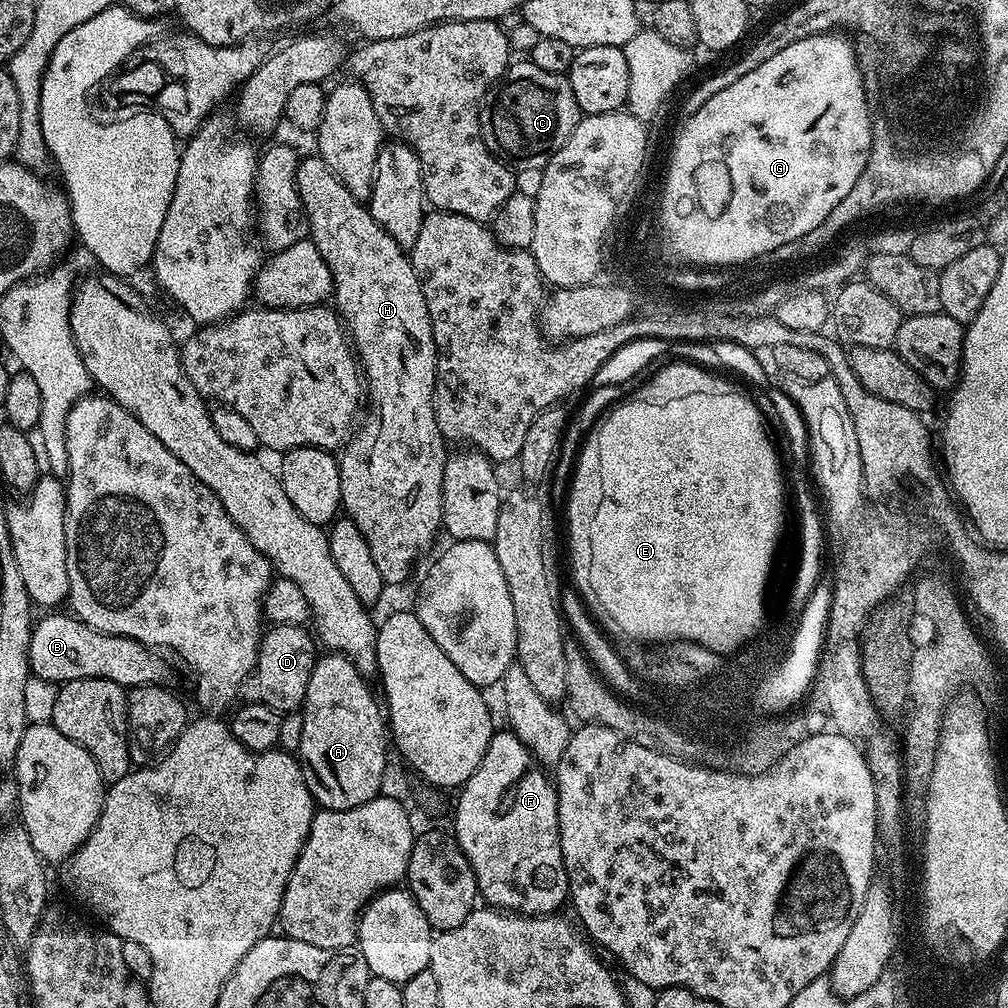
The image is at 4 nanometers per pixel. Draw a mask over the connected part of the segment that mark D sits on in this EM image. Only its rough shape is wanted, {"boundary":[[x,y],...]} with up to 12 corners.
{"boundary":[[278,624],[261,637],[258,700],[304,707],[318,659],[313,633]]}

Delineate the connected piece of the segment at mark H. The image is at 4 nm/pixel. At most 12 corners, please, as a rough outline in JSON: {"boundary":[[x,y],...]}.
{"boundary":[[319,154],[296,188],[372,395],[340,503],[385,585],[450,452],[412,257]]}

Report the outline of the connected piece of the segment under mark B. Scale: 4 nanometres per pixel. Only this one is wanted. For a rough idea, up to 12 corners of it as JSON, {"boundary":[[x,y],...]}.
{"boundary":[[60,610],[37,619],[31,675],[164,686],[155,648]]}

